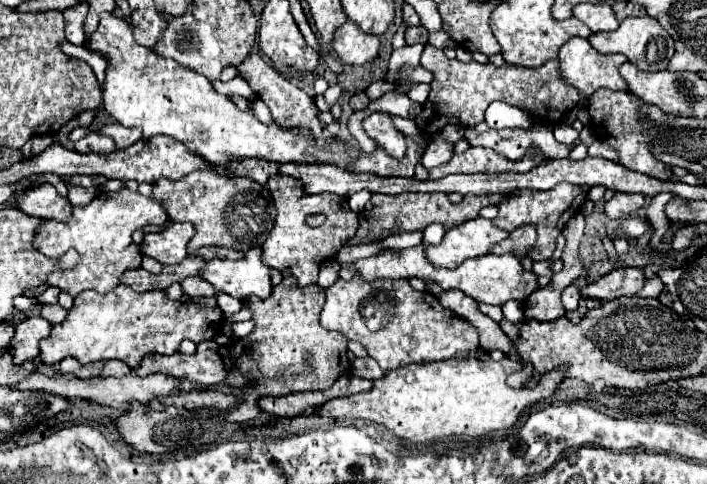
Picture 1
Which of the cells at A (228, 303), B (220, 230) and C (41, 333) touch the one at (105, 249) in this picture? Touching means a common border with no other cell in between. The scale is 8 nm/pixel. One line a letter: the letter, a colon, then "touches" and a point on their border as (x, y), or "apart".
A: apart
B: touches (164, 206)
C: apart

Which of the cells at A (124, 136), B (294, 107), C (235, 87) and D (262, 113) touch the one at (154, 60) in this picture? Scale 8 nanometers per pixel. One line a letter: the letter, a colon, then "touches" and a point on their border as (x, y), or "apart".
A: touches (130, 127)
B: touches (281, 124)
C: touches (218, 91)
D: touches (260, 120)

